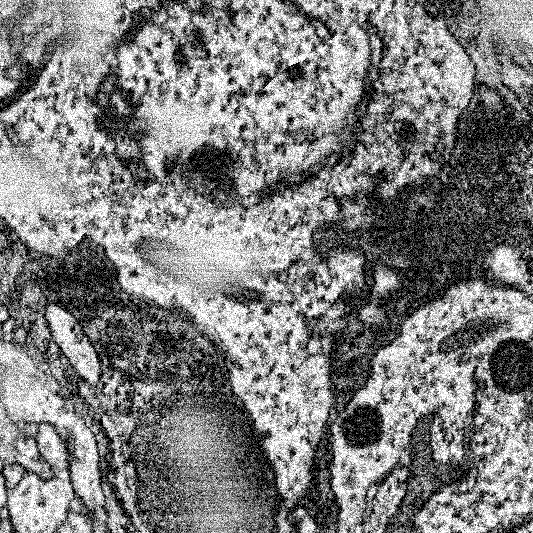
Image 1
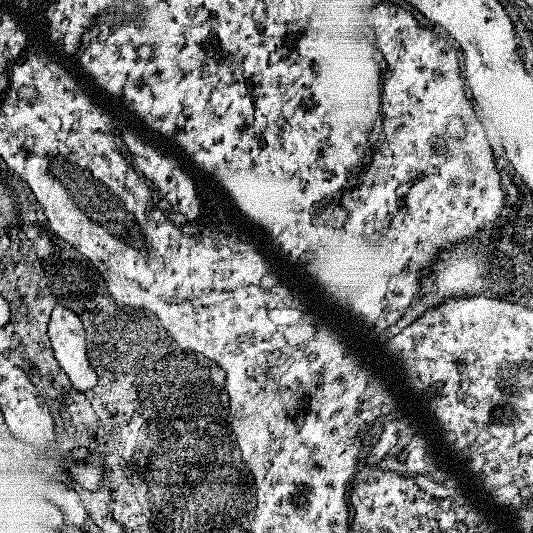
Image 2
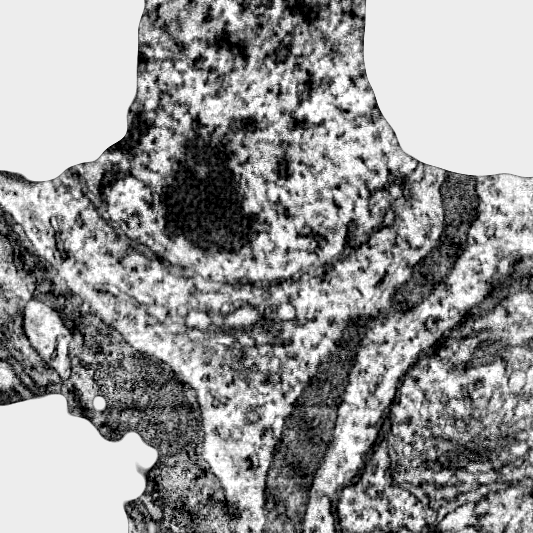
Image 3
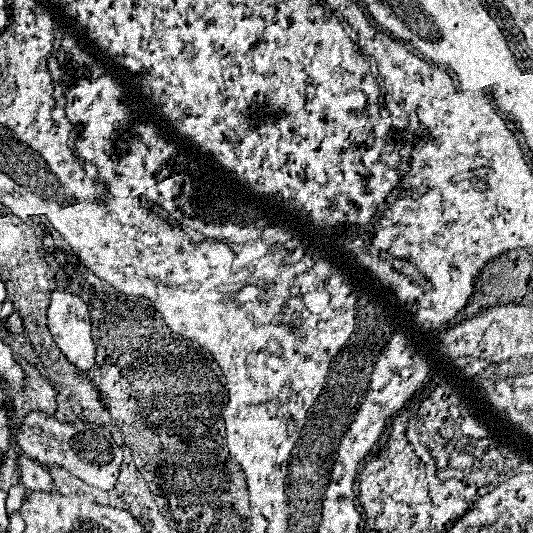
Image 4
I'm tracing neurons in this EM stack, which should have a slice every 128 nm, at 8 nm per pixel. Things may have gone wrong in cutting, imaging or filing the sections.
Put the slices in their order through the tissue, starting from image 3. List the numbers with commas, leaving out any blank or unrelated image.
3, 4, 2, 1

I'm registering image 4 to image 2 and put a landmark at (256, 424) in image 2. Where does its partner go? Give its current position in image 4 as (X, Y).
(255, 411)

